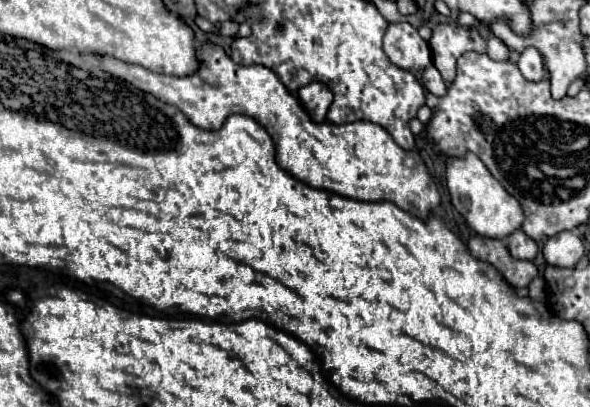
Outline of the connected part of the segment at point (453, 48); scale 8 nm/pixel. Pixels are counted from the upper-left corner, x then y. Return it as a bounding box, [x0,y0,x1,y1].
[429,23,487,85]

